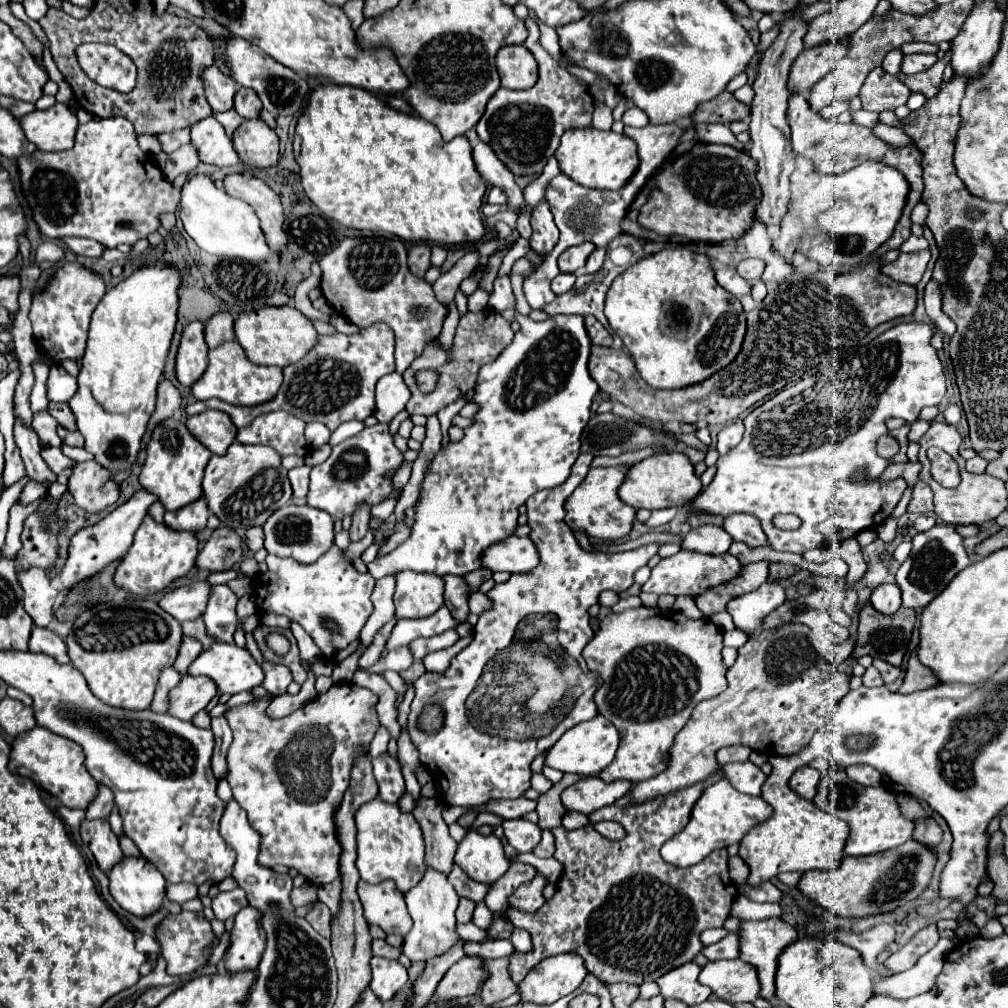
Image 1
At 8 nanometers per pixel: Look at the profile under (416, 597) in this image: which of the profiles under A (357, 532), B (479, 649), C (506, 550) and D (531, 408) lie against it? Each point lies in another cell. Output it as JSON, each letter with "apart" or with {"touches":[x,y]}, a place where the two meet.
{"A":"apart","B":"apart","C":"apart","D":{"touches":[419,572]}}

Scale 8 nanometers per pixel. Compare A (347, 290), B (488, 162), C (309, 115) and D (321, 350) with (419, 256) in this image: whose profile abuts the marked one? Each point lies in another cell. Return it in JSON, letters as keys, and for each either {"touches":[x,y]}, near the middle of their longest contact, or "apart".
{"A":{"touches":[409,267]},"B":"apart","C":{"touches":[421,241]},"D":"apart"}

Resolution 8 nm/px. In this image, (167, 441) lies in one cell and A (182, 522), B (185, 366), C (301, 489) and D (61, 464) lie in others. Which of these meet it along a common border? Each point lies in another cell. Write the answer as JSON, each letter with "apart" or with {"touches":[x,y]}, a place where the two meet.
{"A":{"touches":[185,505]},"B":"apart","C":"apart","D":"apart"}

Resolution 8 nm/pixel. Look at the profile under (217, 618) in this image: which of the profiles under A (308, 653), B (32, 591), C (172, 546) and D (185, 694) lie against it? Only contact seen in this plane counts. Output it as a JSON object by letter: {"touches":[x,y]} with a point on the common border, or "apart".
{"A":"apart","B":"apart","C":"apart","D":"apart"}

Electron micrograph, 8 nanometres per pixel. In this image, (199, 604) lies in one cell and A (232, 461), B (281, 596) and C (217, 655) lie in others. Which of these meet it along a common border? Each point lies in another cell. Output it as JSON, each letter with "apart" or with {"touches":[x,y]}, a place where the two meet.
{"A":"apart","B":"apart","C":"apart"}

